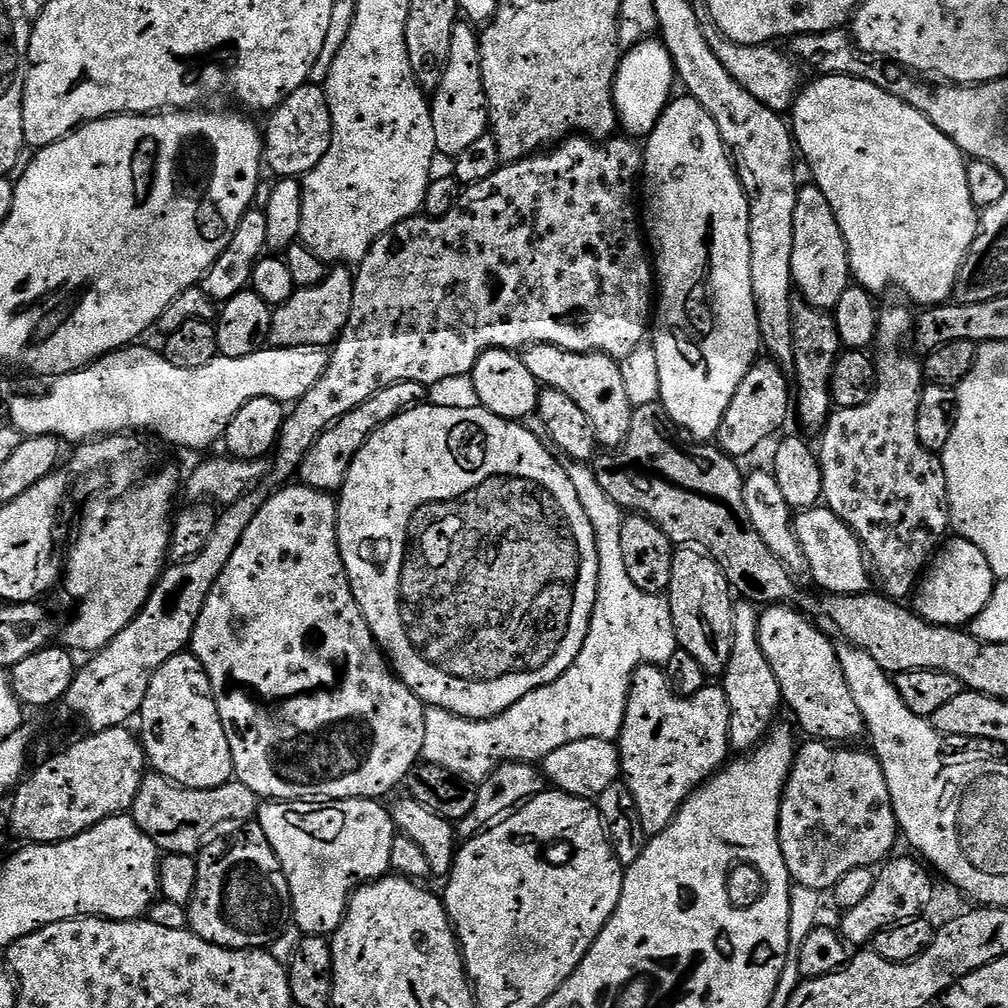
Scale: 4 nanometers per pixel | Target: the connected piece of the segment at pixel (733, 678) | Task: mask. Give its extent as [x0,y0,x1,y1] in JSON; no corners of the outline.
[722,602,782,754]

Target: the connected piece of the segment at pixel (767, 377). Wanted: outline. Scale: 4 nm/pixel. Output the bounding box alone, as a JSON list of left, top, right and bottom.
[718,358,794,458]

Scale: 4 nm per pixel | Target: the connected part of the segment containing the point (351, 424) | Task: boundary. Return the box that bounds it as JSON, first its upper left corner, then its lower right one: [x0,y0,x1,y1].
[298,382,425,494]

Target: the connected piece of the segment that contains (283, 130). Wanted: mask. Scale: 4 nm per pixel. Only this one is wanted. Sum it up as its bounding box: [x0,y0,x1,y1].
[264,84,333,177]

